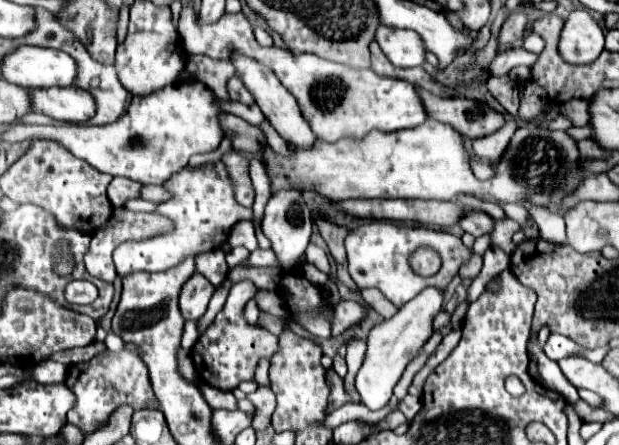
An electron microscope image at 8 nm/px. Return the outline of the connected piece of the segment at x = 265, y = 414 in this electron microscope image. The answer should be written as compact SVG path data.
M257 385L255 393L249 393L247 399L257 407L257 415L253 419L253 429L265 429L275 411L275 393L269 385Z

